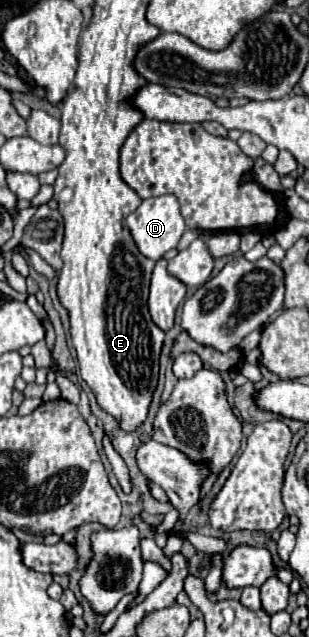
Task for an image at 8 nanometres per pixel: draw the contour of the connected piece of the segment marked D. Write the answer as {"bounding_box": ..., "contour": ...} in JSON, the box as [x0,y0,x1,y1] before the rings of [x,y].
{"bounding_box":[126,194,186,260],"contour":[[[162,194],[156,198],[146,198],[140,208],[136,212],[132,212],[126,218],[126,226],[138,246],[138,250],[152,260],[160,260],[168,250],[176,248],[182,232],[186,230],[184,218],[180,214],[180,204],[178,198],[174,198],[174,194]]]}

